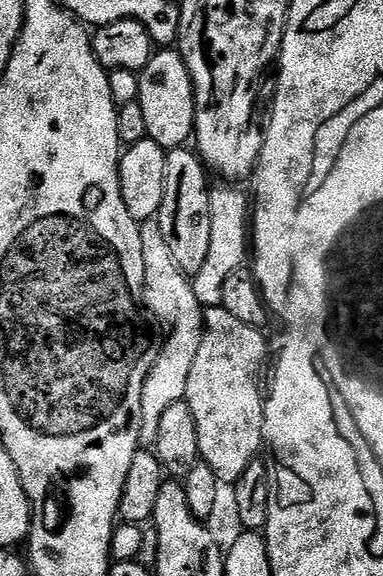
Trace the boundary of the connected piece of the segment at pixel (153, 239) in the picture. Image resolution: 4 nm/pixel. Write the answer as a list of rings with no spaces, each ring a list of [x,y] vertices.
[[[156,218],[140,221],[143,242],[143,274],[145,275],[145,307],[154,321],[158,320],[166,328],[163,340],[163,355],[159,360],[159,370],[154,371],[151,382],[143,386],[143,406],[139,426],[139,445],[142,449],[152,449],[155,438],[159,438],[159,418],[175,402],[185,400],[185,379],[196,351],[199,350],[202,335],[203,305],[195,298],[193,281],[179,270],[171,249],[163,239]]]

